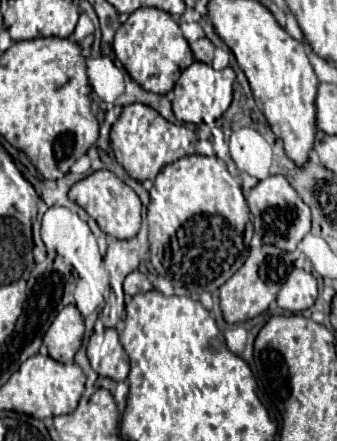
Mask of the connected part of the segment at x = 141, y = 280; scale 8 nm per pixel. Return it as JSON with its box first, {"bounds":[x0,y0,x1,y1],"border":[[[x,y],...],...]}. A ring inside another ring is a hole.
{"bounds":[123,270,153,296],"border":[[[137,270],[137,272],[131,272],[131,274],[125,278],[123,290],[125,290],[125,294],[135,296],[135,294],[141,294],[141,292],[149,292],[149,290],[153,290],[153,286],[151,286],[151,282],[147,280],[147,276],[141,274],[141,272]]]}

